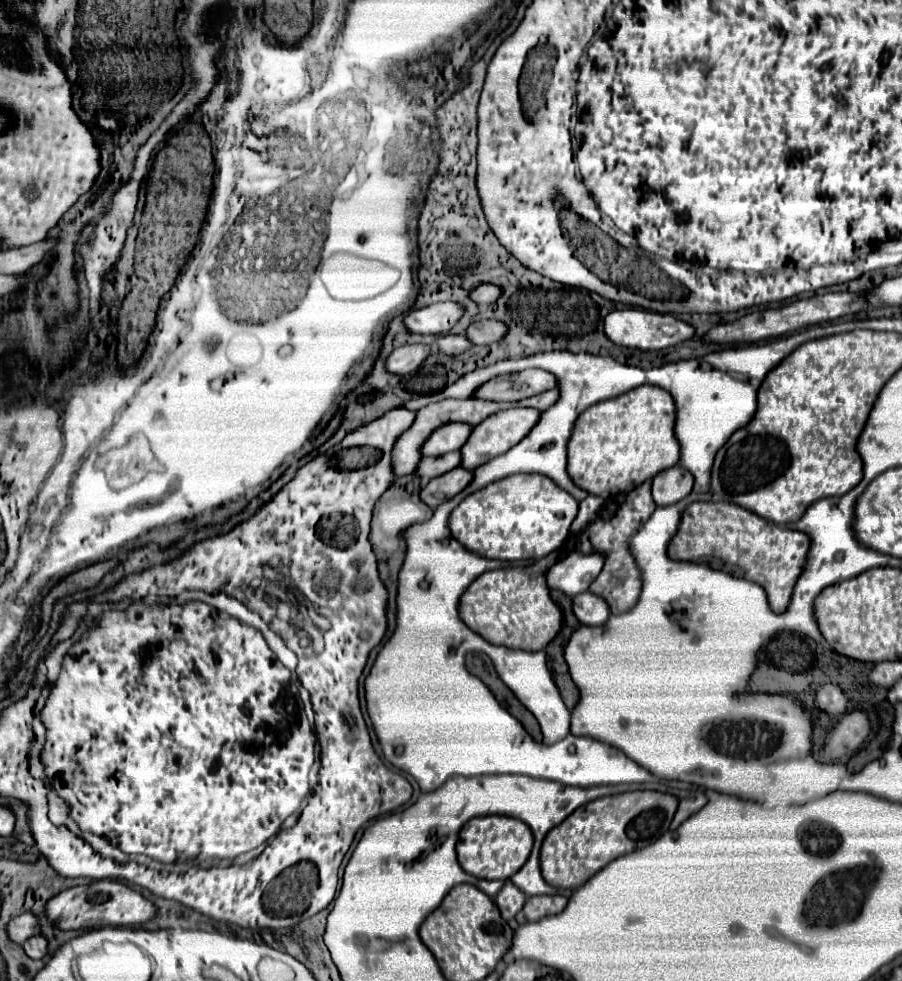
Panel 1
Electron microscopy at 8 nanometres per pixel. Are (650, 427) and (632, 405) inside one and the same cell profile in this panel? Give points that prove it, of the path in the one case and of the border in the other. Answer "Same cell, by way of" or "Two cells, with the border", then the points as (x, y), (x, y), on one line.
Same cell, by way of (638, 418)

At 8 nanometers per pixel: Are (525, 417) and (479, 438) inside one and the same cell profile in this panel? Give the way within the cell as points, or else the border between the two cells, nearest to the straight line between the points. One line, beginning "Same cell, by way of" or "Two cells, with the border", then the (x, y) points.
Same cell, by way of (498, 422)

